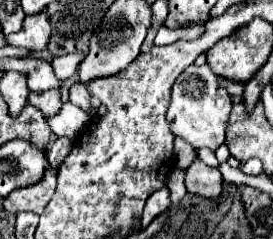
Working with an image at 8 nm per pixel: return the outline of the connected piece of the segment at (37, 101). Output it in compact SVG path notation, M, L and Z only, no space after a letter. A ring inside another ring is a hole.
M60 89L42 91L42 93L32 91L30 97L28 97L28 101L30 101L30 105L34 105L36 109L40 109L46 117L56 115L56 111L60 111L60 107L62 107L62 101L60 101Z

